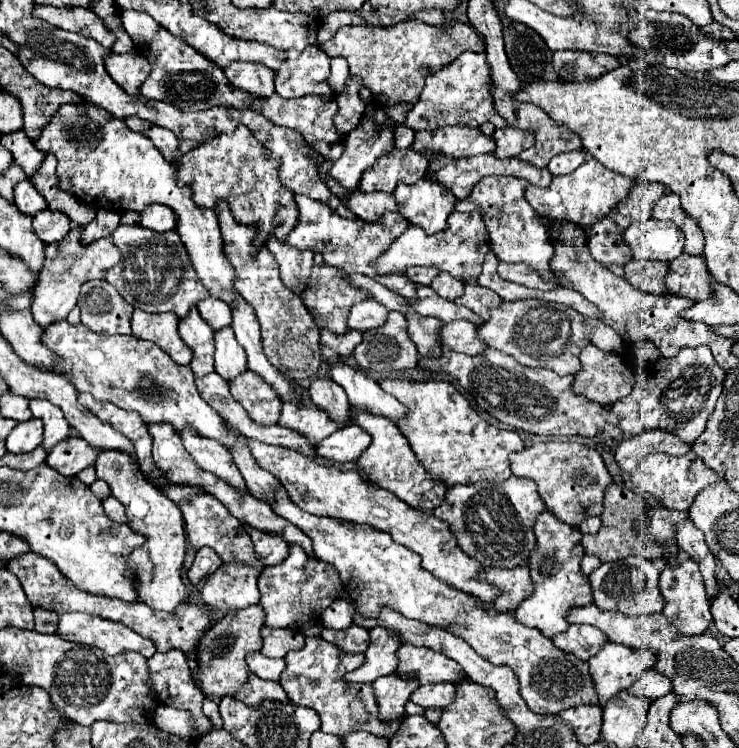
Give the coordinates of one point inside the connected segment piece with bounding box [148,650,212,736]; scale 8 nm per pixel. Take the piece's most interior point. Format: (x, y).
(170, 675)

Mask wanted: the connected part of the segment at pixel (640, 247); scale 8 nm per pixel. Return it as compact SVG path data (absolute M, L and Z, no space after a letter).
M654 218L642 222L642 224L634 224L624 232L624 242L632 248L634 258L638 260L674 260L682 250L684 250L684 236L680 228L674 228L674 224L670 222L658 222Z

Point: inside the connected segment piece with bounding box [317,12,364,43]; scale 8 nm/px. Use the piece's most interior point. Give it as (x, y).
(333, 21)

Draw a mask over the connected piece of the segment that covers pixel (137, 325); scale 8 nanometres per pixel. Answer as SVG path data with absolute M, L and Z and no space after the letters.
M136 308L132 314L132 334L158 344L176 364L190 364L192 360L192 350L178 334L178 316L172 312L148 314Z

